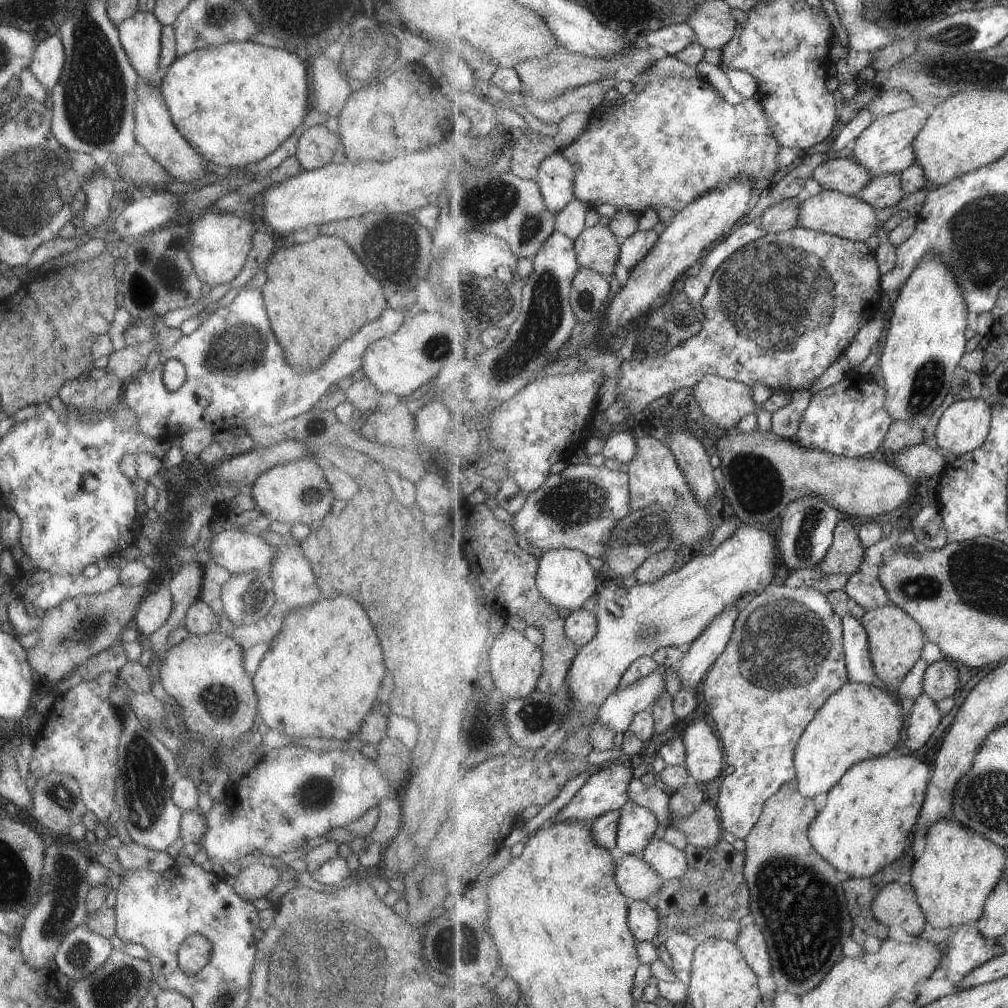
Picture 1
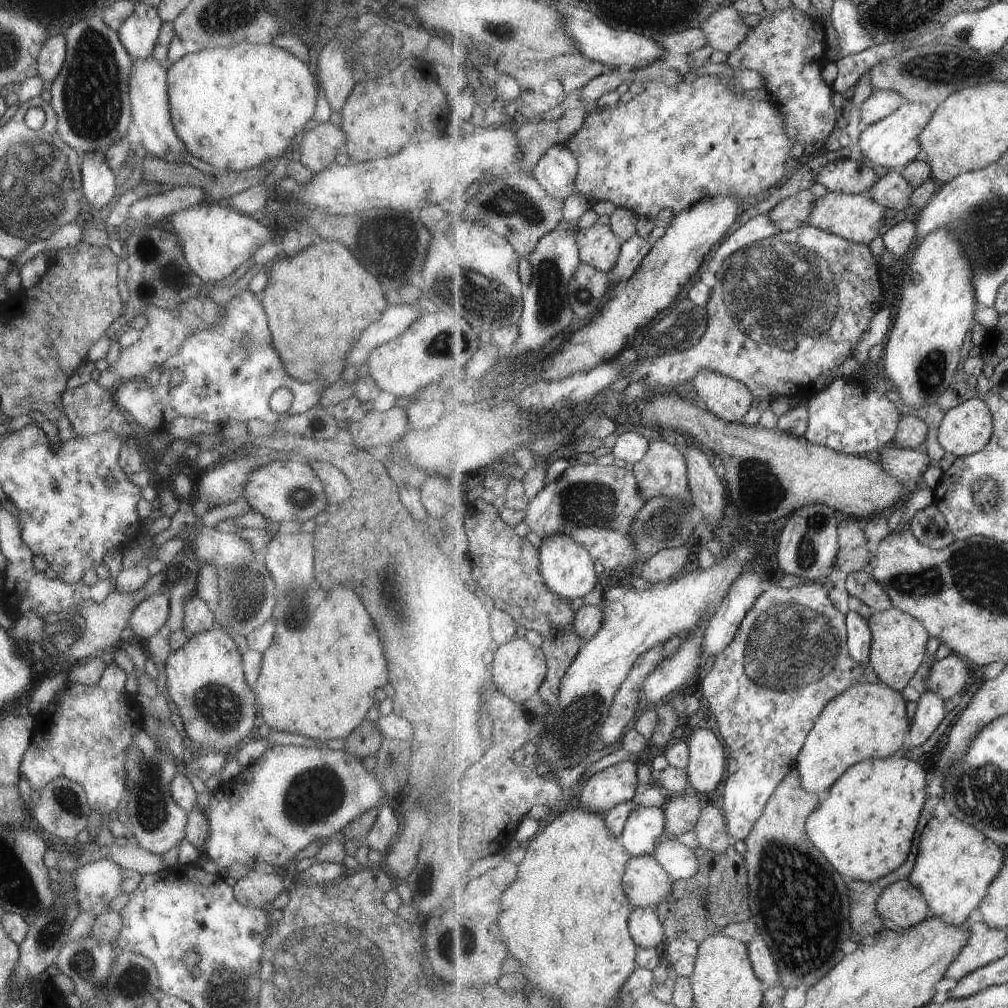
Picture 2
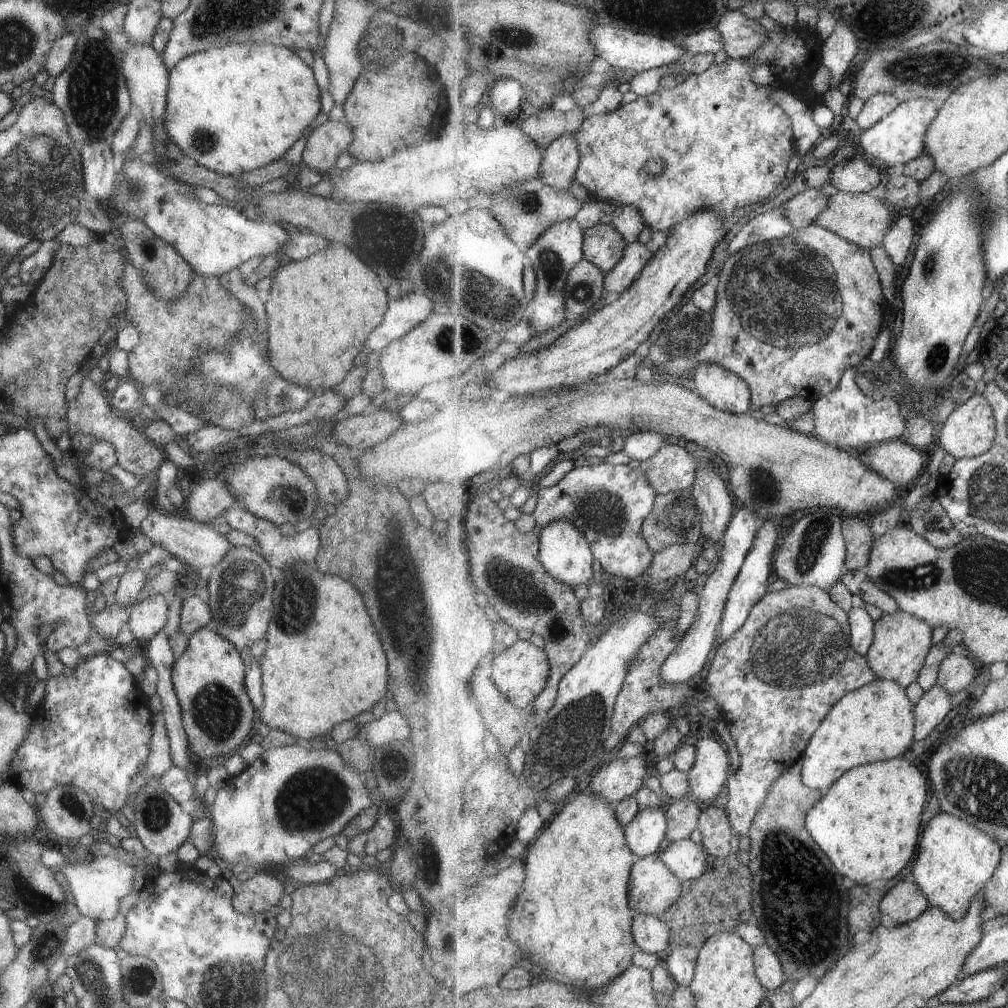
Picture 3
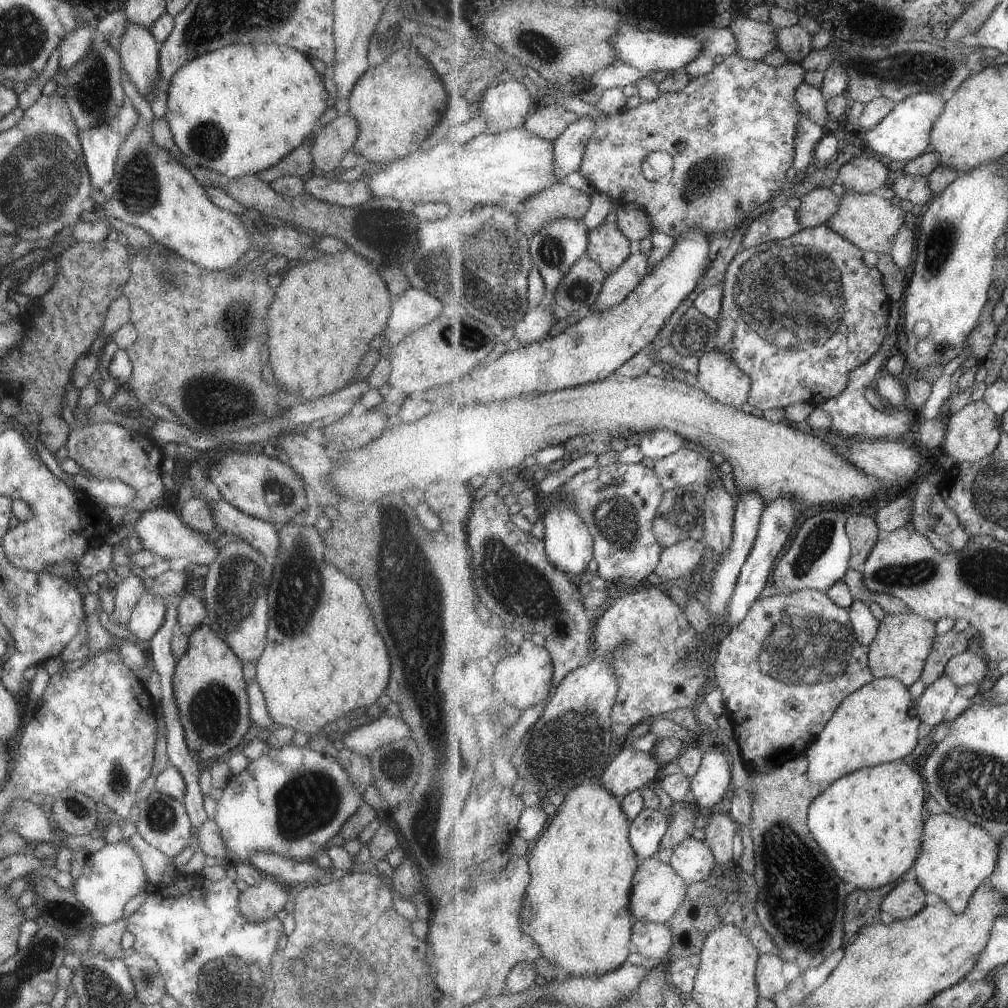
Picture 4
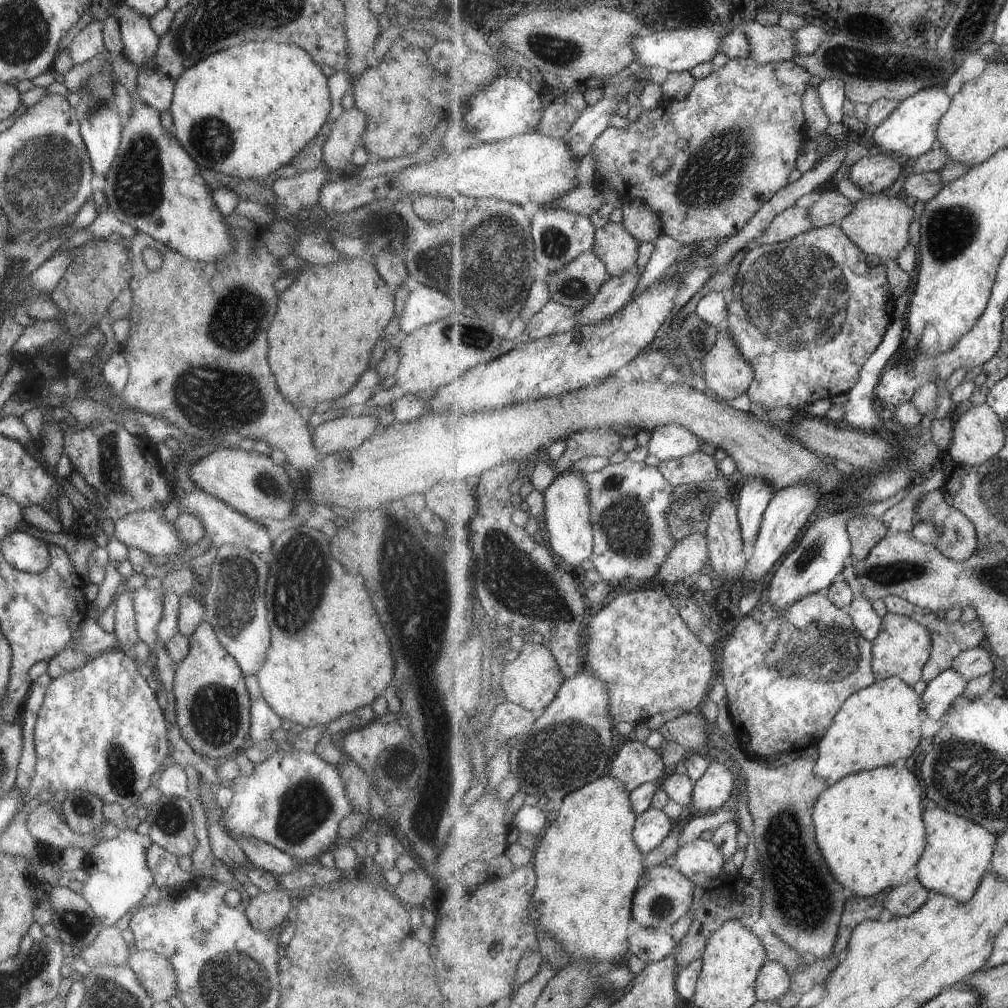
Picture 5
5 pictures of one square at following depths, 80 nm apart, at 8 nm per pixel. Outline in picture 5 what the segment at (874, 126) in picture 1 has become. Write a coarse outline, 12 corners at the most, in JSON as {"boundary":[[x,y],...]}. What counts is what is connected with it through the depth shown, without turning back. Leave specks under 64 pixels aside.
{"boundary":[[945,88],[901,101],[873,142],[908,163],[934,150]]}

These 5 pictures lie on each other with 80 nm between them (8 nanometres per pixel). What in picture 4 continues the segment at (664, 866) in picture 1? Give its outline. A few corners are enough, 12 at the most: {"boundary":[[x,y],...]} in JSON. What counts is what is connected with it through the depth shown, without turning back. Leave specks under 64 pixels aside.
{"boundary":[[690,837],[668,863],[687,884],[707,880],[717,862],[705,841]]}

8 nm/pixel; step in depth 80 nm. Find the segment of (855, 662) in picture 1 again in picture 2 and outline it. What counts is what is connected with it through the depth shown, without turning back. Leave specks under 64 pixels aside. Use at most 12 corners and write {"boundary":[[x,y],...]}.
{"boundary":[[846,615],[852,657],[869,666],[873,633],[869,618]]}

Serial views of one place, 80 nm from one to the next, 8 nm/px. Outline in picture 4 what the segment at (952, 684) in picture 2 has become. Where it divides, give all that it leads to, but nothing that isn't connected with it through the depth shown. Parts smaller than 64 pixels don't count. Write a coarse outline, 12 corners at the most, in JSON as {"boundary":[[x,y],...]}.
{"boundary":[[973,652],[949,660],[945,676],[959,686],[979,683],[987,660]]}

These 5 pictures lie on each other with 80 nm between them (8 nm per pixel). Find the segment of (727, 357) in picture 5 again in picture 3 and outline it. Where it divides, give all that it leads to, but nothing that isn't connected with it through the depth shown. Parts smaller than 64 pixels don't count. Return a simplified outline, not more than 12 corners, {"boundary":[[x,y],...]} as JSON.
{"boundary":[[719,364],[691,375],[695,391],[729,414],[753,408],[749,384]]}

